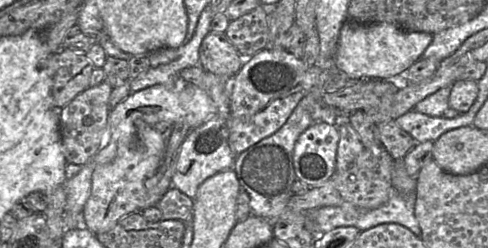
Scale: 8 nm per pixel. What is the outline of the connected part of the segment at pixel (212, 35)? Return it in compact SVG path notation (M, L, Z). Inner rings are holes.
M210 31L199 49L200 66L219 78L231 80L243 66L244 60L226 36L226 32Z

